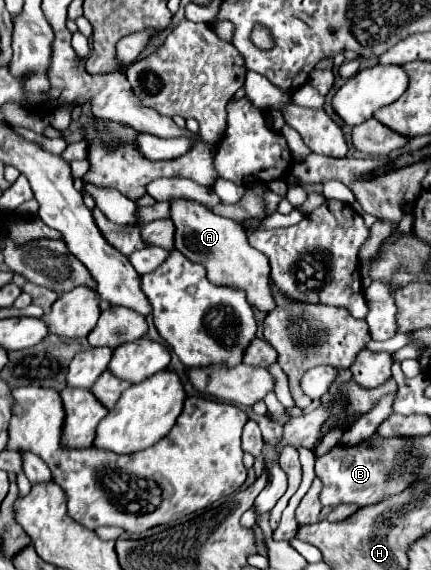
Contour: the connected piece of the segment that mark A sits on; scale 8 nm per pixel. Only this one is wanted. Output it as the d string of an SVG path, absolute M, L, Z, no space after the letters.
M171 198L171 220L175 222L175 248L183 252L191 262L203 264L207 270L207 278L219 286L233 284L247 292L249 304L259 308L261 312L271 312L275 308L275 300L269 288L269 262L267 258L255 250L247 242L247 234L243 226L231 218L223 218L211 212L205 204L187 198Z

